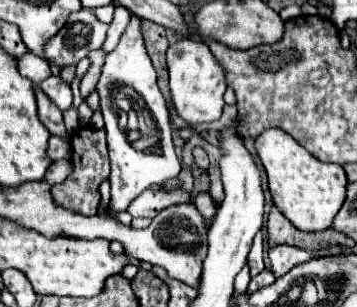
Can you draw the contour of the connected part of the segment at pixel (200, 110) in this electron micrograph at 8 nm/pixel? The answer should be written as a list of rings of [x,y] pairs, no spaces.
[[[182,38],[168,48],[168,74],[170,74],[170,94],[176,114],[188,124],[214,122],[220,118],[224,108],[224,92],[226,80],[224,70],[214,60],[208,46],[202,42],[194,42],[190,38]]]

